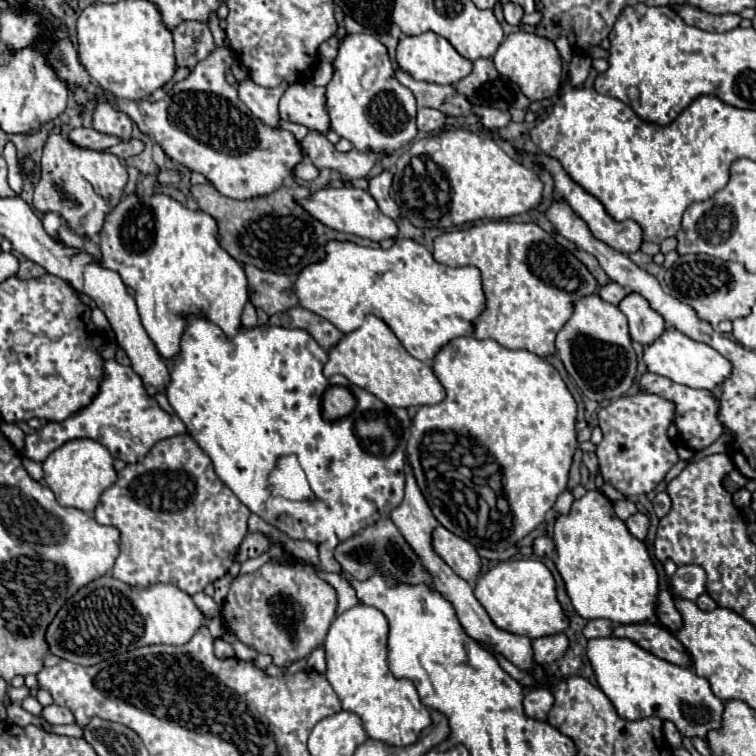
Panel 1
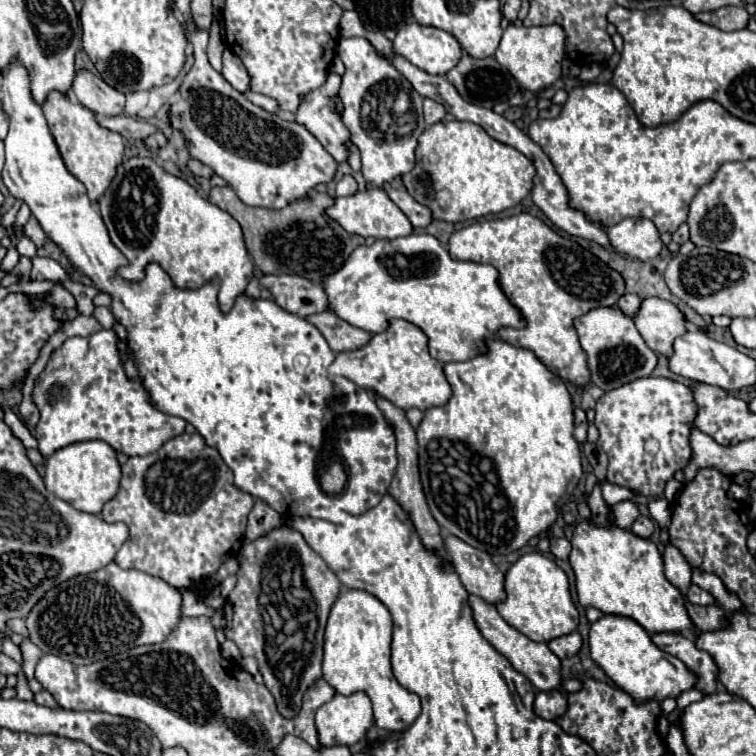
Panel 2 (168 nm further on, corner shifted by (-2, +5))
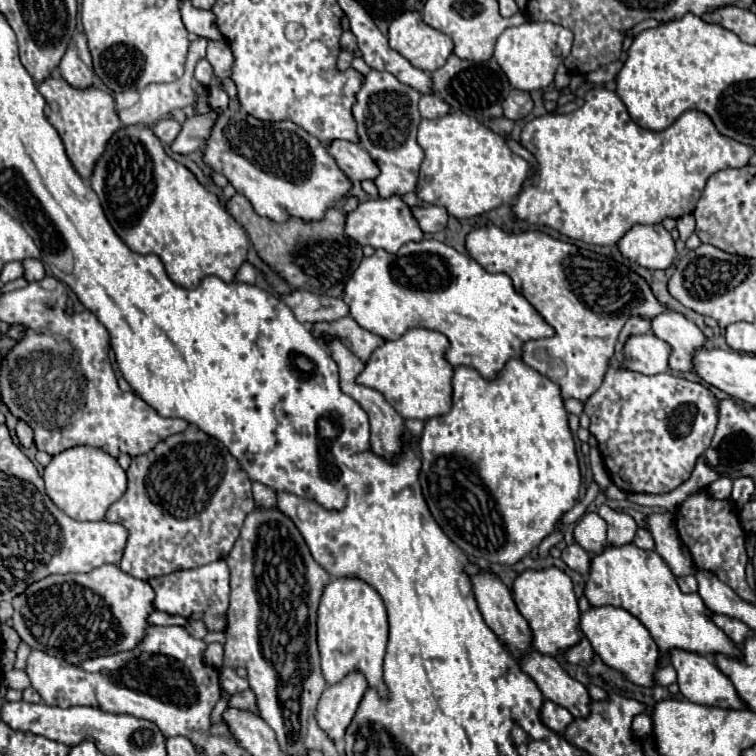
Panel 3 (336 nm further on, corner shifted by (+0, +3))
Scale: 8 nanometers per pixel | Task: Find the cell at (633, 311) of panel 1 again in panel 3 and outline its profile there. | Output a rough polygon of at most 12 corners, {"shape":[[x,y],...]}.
{"shape":[[677,311],[651,319],[671,345],[669,367],[691,371],[693,351],[705,345],[701,329]]}

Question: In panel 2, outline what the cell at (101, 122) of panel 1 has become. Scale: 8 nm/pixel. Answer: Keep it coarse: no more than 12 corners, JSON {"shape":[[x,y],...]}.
{"shape":[[75,73],[71,91],[95,113],[121,115],[125,95],[97,73]]}

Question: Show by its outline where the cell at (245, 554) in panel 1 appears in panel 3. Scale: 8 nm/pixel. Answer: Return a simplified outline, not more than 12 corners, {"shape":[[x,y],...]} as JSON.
{"shape":[[253,483],[253,497],[259,509],[277,507],[275,491]]}

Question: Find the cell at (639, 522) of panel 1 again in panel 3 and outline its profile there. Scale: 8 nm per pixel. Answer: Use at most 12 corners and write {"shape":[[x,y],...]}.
{"shape":[[643,527],[635,533],[635,543],[647,551],[655,549],[651,533]]}

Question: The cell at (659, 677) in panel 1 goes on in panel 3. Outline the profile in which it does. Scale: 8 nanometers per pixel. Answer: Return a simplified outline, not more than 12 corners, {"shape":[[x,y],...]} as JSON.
{"shape":[[591,607],[581,631],[627,681],[653,687],[659,647],[625,609]]}

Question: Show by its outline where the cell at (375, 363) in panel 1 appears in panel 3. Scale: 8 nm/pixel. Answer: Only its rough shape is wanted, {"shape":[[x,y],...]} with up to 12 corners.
{"shape":[[411,327],[371,353],[357,383],[403,419],[451,409],[445,335]]}

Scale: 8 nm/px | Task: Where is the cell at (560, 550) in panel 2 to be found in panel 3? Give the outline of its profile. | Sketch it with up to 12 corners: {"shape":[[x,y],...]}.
{"shape":[[577,543],[561,551],[573,571],[587,575],[591,555]]}

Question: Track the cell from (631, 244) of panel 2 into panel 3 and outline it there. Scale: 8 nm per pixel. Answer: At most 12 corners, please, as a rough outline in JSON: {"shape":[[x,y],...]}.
{"shape":[[633,225],[617,243],[645,269],[667,269],[675,245],[661,225]]}

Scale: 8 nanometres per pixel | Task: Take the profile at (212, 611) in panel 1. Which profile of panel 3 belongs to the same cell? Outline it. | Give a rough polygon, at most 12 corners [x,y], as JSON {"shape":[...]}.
{"shape":[[151,613],[151,625],[185,625],[181,615]]}

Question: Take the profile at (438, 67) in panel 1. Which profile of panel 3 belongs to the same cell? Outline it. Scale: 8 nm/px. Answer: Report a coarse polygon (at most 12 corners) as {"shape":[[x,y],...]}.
{"shape":[[403,13],[389,47],[413,67],[435,71],[453,53],[445,33]]}

